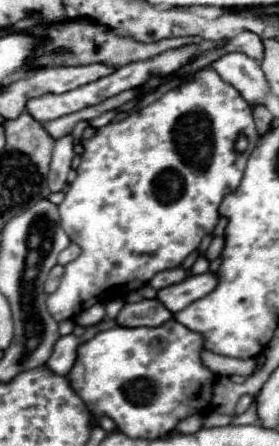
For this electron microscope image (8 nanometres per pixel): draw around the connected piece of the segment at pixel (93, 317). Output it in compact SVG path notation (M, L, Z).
M97 303L97 305L85 309L83 313L79 313L77 319L75 319L75 323L81 325L81 327L91 327L91 325L103 321L103 319L105 319L105 307L101 303Z

